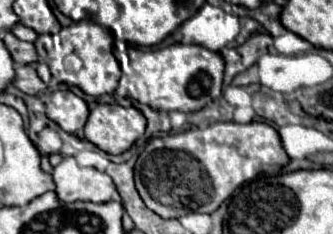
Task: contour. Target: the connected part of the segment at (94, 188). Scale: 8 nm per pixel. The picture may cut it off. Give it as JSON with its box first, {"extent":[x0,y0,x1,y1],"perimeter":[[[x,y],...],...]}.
{"extent":[52,156,118,202],"perimeter":[[[64,156],[52,170],[56,184],[56,196],[60,202],[112,202],[118,198],[118,190],[106,172],[96,168],[84,168],[74,156]]]}

